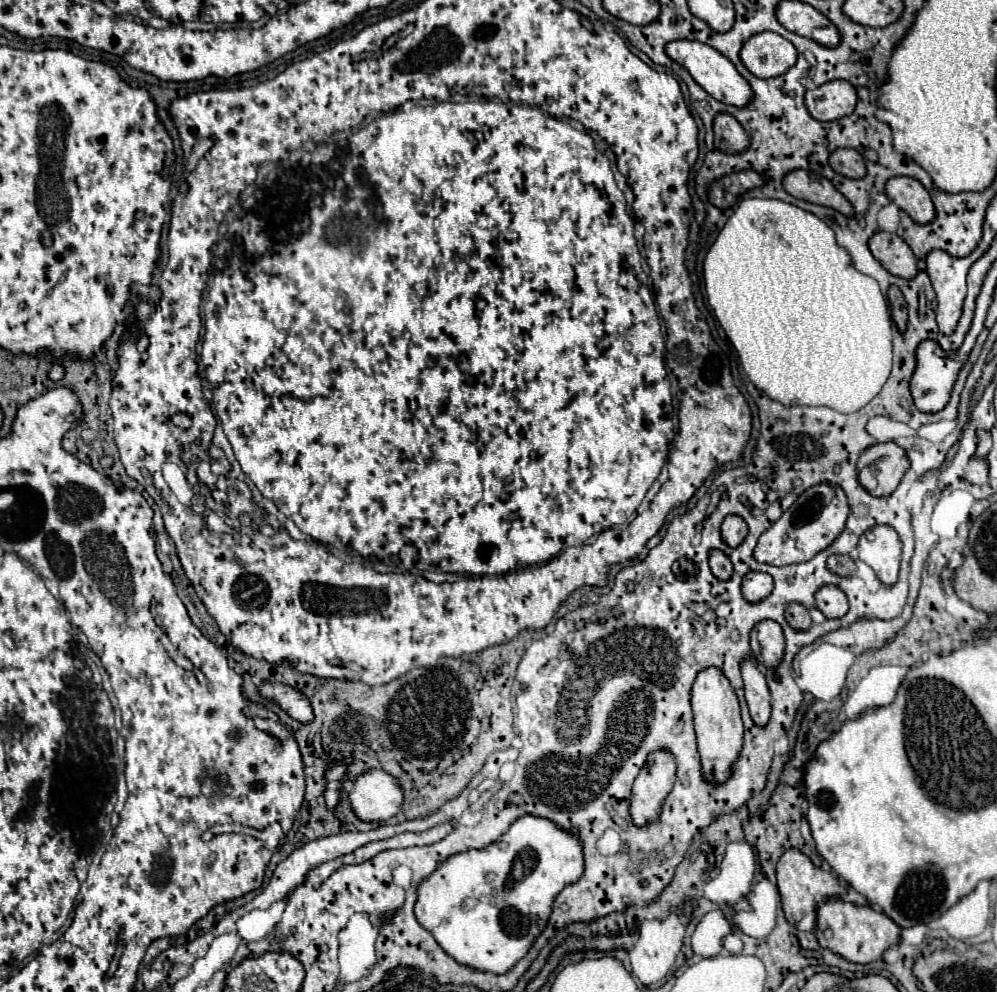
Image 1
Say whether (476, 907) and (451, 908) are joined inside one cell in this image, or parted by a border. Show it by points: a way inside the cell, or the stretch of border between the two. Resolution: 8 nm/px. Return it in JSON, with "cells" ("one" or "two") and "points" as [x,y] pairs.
{"cells":"one","points":[[467,921]]}

